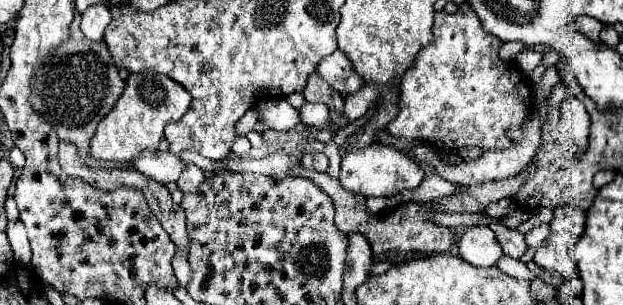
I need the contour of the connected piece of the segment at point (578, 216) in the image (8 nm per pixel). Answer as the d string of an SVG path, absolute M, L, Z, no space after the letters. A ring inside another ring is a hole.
M565 205L555 209L555 217L549 223L551 235L537 247L533 261L565 279L577 279L579 271L573 261L573 247L583 233L585 215L583 209Z

